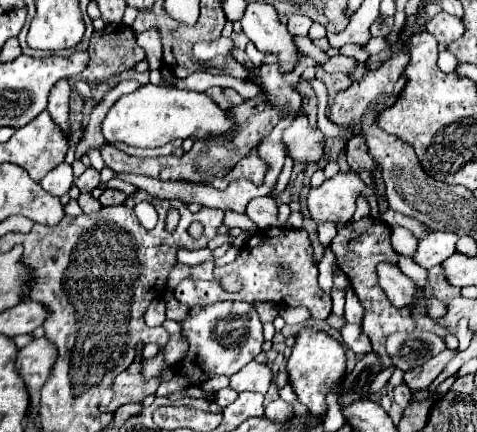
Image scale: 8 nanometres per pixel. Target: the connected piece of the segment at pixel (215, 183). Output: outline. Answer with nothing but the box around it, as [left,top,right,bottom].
[202,149,266,189]

